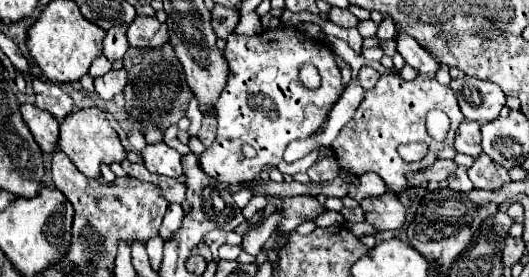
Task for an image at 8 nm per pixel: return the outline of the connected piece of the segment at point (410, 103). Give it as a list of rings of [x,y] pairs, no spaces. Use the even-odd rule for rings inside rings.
[[[381,75],[375,87],[365,93],[353,119],[337,135],[333,143],[333,153],[335,153],[337,165],[343,171],[355,177],[367,171],[373,171],[385,181],[389,191],[393,191],[395,195],[401,195],[409,189],[409,181],[405,179],[405,173],[417,173],[429,167],[431,163],[435,163],[437,151],[451,143],[455,129],[463,119],[465,117],[457,105],[455,93],[447,85],[441,85],[433,75],[417,75],[413,81],[403,81],[397,75]],[[431,109],[441,109],[451,119],[451,129],[447,133],[447,139],[441,143],[433,141],[425,129],[425,115]],[[411,141],[425,141],[431,147],[429,155],[419,163],[405,163],[397,153],[399,145],[411,143]]]

